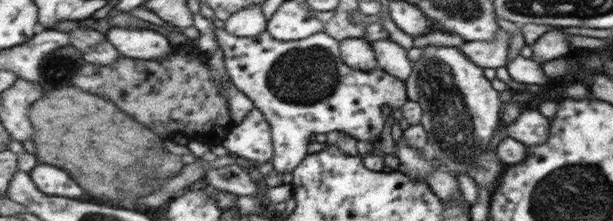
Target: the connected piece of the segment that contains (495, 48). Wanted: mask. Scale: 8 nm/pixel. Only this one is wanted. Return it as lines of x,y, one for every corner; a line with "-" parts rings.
499,29
494,40
466,41
459,46
459,51
473,65
485,71
487,68
496,69
505,66
509,34

